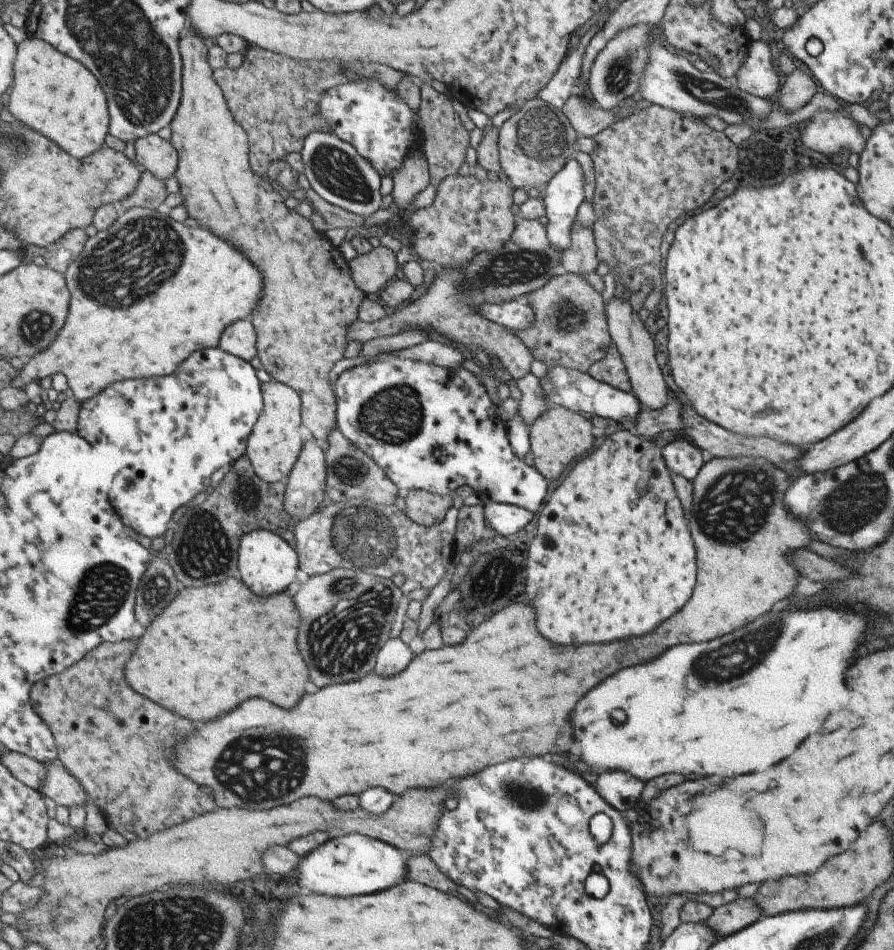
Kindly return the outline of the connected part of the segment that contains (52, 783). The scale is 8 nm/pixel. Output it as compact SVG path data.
M59 761L44 765L48 768L48 777L41 792L57 805L85 807L89 796L81 783Z

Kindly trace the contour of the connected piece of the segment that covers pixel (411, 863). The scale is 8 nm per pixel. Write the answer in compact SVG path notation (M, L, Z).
M411 855L405 862L407 874L406 881L416 883L425 883L427 886L433 887L435 890L440 890L444 893L461 894L465 900L469 900L469 904L475 902L474 894L466 888L455 884L443 874L435 863L425 855Z

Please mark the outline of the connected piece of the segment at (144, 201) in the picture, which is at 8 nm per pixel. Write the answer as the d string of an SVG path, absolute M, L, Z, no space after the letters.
M145 171L137 190L121 202L121 206L127 210L135 207L155 210L155 208L159 208L167 200L169 195L165 179L159 178L151 171Z

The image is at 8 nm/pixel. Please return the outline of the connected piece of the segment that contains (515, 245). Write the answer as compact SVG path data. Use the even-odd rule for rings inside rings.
M523 219L518 221L509 240L497 250L480 252L471 261L459 269L443 269L434 272L434 279L424 296L414 301L407 301L401 308L390 310L383 320L377 322L365 322L360 318L350 326L348 330L348 340L359 341L360 343L369 342L371 338L394 336L405 328L421 328L427 332L433 332L435 339L446 343L457 342L475 351L481 348L487 356L493 355L496 361L508 370L511 380L516 381L529 373L529 366L533 362L533 355L525 345L507 327L495 324L483 318L479 313L470 308L473 303L508 303L514 301L525 293L540 289L551 277L561 275L565 272L560 254L556 248L548 241L546 230L543 224L537 219Z

